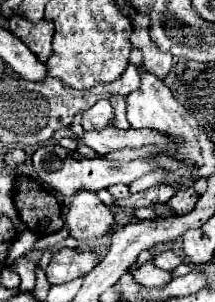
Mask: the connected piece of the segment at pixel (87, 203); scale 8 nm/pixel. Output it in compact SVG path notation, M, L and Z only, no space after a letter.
M79 190L79 194L71 198L65 222L71 228L71 236L81 240L91 240L111 230L115 218L113 212L99 200L97 192Z

